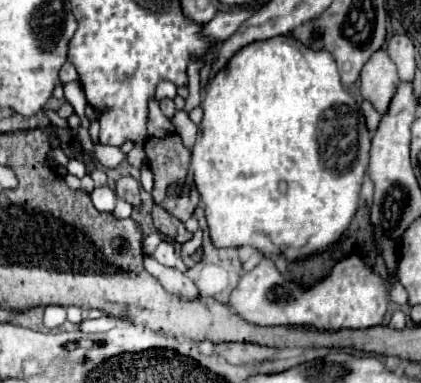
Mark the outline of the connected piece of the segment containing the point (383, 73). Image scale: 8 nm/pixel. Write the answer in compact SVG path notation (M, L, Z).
M377 49L361 71L361 95L369 99L375 109L383 115L389 107L391 97L395 95L395 87L399 85L397 67L387 55L385 49Z

